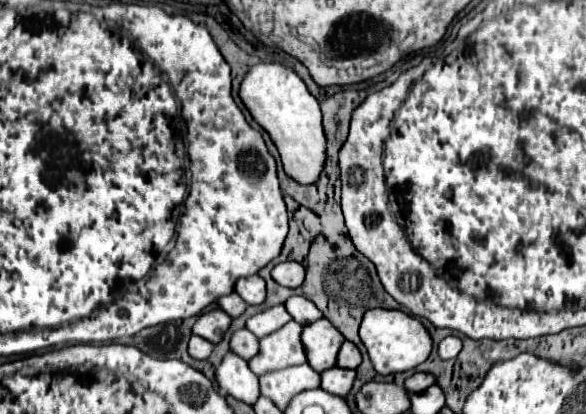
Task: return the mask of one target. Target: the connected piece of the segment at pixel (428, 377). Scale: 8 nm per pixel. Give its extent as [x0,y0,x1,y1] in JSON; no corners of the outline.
[405,372,437,392]

